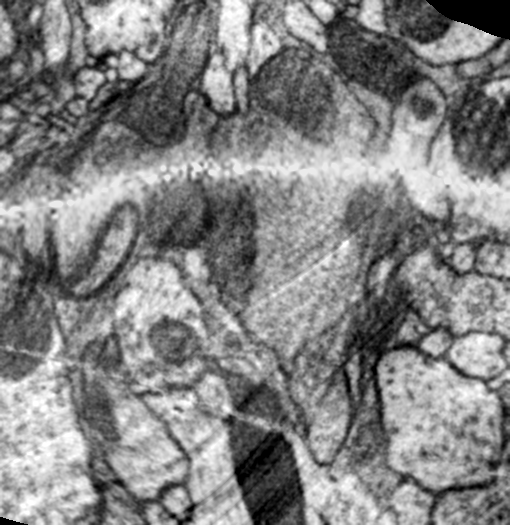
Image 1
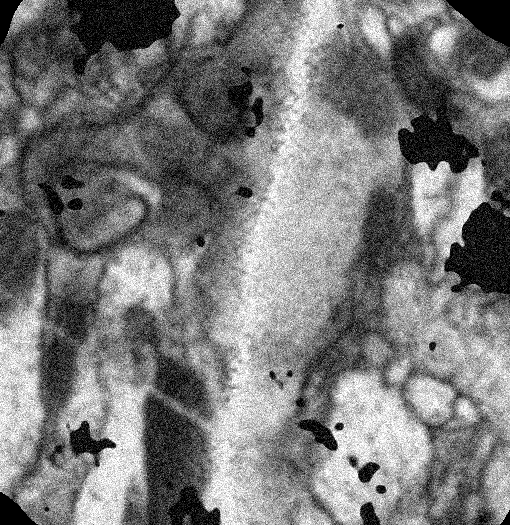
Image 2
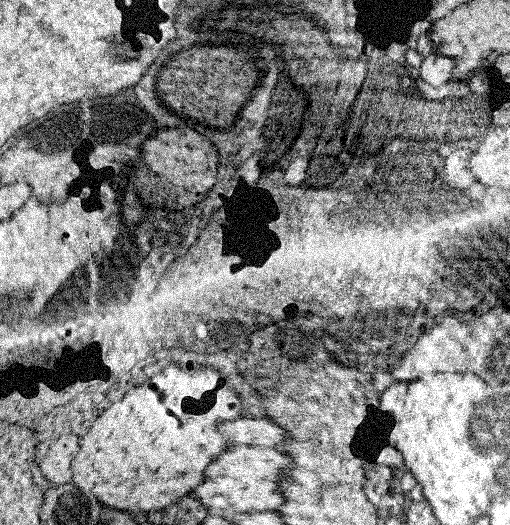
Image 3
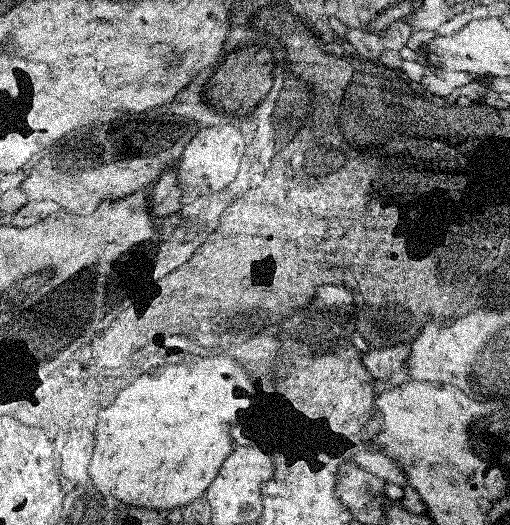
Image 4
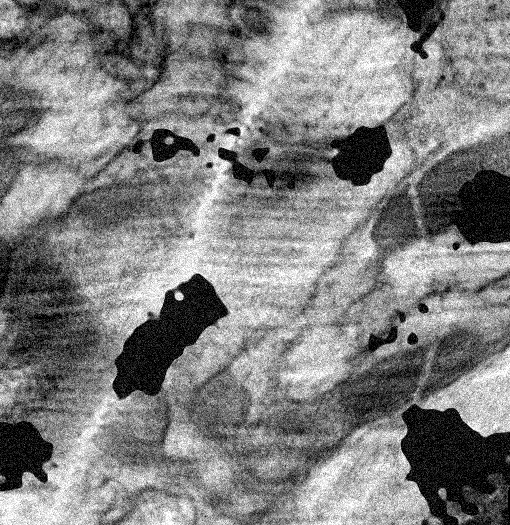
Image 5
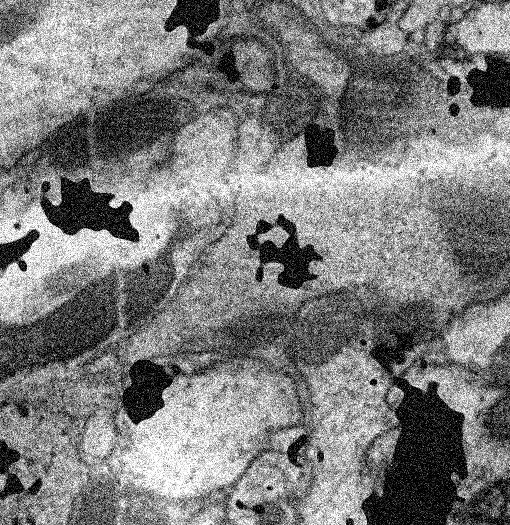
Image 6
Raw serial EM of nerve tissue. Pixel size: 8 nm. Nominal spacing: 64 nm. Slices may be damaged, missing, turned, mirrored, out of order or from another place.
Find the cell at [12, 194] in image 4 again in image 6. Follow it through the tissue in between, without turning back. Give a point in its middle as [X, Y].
[16, 196]

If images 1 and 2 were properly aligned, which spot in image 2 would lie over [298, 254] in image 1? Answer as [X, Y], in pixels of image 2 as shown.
[310, 244]

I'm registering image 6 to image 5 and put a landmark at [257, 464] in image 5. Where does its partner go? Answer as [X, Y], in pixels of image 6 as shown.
[256, 54]

